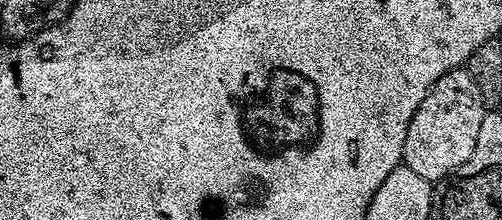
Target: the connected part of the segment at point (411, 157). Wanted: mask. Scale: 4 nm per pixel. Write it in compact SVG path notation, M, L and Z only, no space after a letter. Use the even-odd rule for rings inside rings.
M456 69L445 73L445 77L431 84L425 101L417 105L417 113L413 113L413 121L409 121L409 129L405 133L402 166L413 169L413 173L432 181L452 175L461 165L465 165L465 161L469 161L469 153L473 153L473 145L477 145L477 128L481 126L484 110L481 89L477 89L477 84L467 70Z

